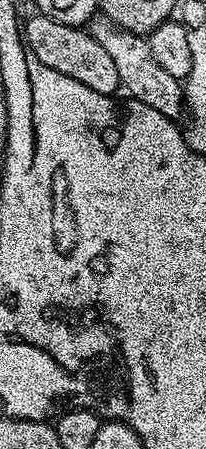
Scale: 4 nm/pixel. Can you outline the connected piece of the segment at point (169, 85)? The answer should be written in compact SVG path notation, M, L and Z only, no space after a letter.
M102 16L91 19L89 32L93 40L97 40L97 44L101 44L101 48L105 48L105 53L113 59L113 64L117 67L119 85L130 97L136 98L141 104L149 104L149 108L157 108L157 112L161 112L161 116L166 118L179 120L182 119L181 116L184 117L184 83L169 76L169 72L165 72L165 68L161 68L161 64L153 60L151 43L146 37L122 30Z

